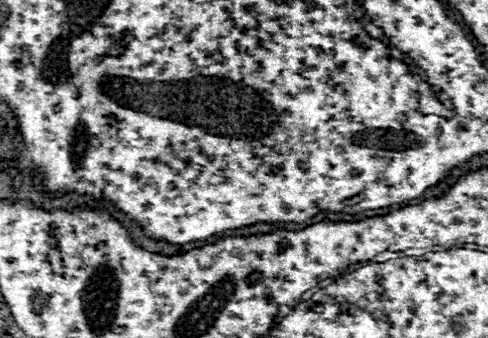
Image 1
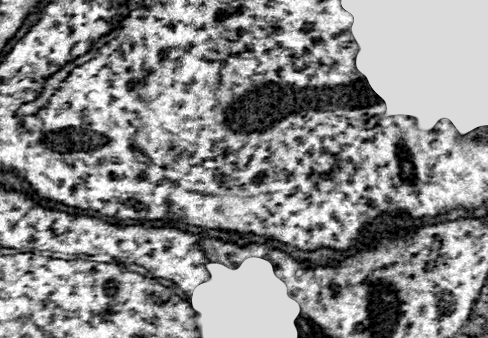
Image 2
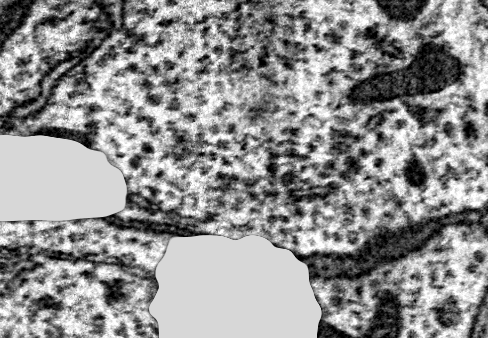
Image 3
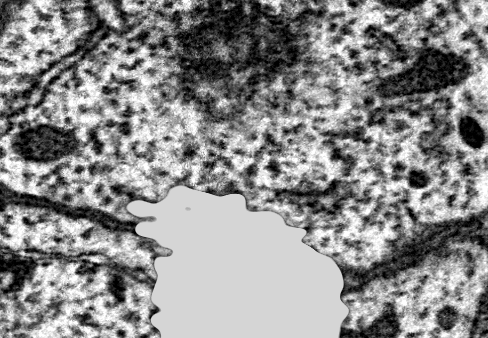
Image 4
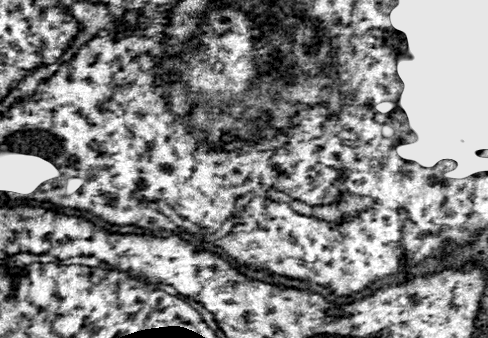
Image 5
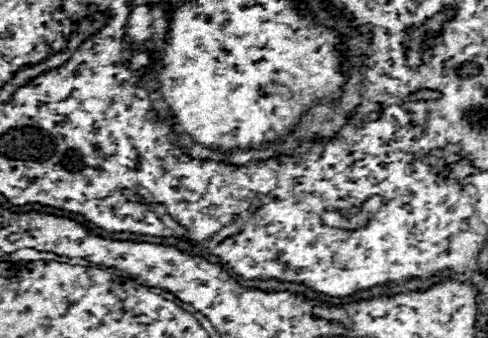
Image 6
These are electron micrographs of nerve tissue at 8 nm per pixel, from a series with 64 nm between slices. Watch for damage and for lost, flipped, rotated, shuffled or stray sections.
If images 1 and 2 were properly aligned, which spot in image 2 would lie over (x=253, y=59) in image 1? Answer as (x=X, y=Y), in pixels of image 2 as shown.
(x=231, y=61)

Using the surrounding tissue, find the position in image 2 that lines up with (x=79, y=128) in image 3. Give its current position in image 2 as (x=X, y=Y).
(x=74, y=126)

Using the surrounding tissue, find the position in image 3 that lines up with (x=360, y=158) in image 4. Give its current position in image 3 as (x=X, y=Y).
(x=360, y=158)

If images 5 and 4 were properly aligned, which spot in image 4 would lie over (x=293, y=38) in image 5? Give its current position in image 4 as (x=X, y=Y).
(x=294, y=34)

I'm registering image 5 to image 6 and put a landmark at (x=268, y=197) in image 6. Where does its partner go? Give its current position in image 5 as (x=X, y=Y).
(x=269, y=197)

